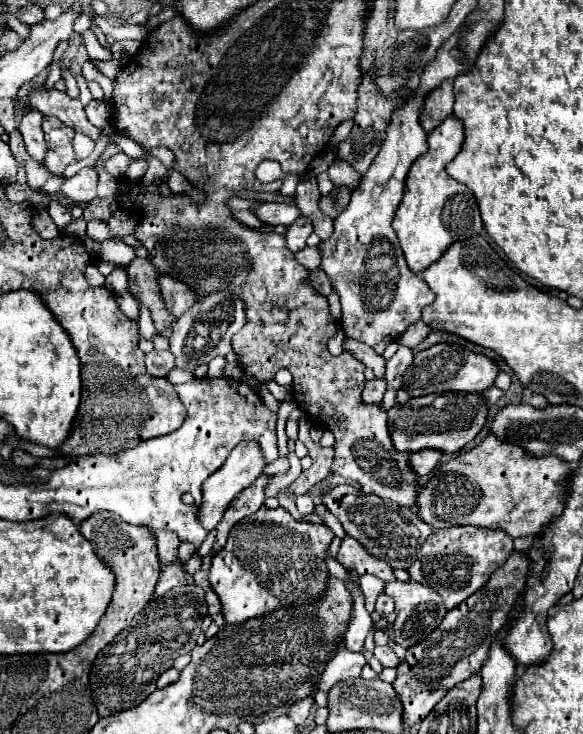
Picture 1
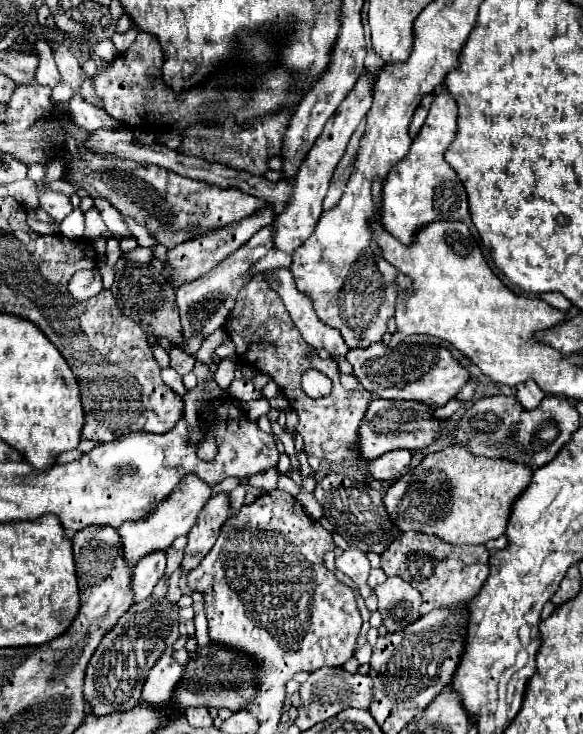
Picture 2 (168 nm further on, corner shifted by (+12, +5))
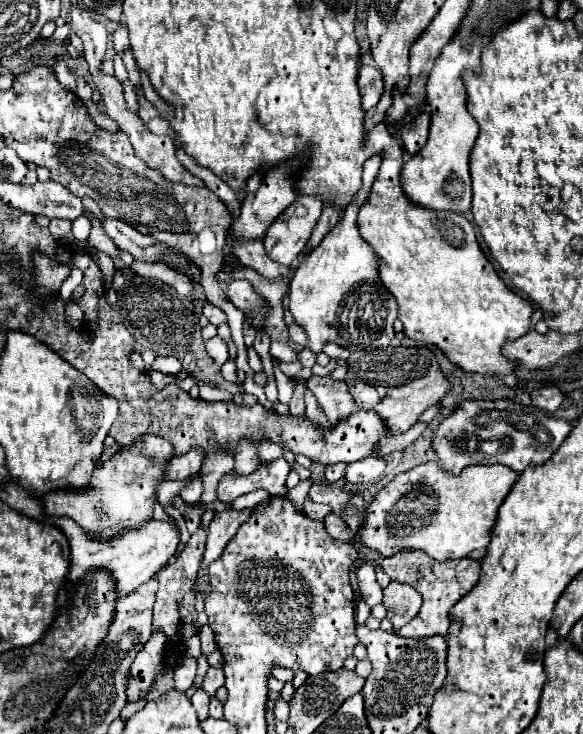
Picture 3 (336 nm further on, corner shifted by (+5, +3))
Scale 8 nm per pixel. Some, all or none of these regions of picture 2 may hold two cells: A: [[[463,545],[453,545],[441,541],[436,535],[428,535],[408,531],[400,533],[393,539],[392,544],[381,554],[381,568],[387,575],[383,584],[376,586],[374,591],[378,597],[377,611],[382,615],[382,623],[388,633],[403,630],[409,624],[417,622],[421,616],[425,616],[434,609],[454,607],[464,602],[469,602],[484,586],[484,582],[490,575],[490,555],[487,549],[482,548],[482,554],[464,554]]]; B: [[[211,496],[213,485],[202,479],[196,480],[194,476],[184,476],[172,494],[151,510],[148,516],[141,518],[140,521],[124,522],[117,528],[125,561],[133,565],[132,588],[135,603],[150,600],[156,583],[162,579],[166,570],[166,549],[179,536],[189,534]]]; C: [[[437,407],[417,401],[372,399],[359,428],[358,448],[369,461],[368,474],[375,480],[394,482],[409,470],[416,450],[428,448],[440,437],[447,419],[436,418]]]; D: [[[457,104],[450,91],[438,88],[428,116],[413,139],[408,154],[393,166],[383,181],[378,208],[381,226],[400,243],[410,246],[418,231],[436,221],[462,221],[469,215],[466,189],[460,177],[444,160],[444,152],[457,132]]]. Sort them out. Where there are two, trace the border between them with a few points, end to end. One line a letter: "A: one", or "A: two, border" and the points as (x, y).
A: two, border (387, 577), (399, 576), (419, 592), (422, 599), (418, 608), (420, 617)
B: two, border (165, 550), (153, 549), (150, 552), (146, 552), (133, 565)
C: two, border (414, 451), (406, 448), (392, 449), (369, 461)
D: one

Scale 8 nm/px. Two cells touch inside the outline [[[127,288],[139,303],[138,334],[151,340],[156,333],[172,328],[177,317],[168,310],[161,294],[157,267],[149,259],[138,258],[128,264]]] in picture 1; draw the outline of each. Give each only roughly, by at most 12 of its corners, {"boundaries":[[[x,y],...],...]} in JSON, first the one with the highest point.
{"boundaries":[[[149,259],[128,264],[127,288],[148,308],[158,332],[177,317],[161,294],[157,267]],[[136,295],[140,310],[138,334],[140,338],[152,341],[158,333],[148,308]]]}

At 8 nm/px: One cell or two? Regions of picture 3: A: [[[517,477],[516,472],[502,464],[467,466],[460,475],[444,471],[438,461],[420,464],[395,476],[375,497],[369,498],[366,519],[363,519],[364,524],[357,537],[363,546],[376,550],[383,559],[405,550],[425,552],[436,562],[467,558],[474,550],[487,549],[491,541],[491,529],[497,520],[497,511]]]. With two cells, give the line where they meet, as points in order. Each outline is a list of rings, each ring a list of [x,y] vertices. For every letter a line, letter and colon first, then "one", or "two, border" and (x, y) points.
A: one

